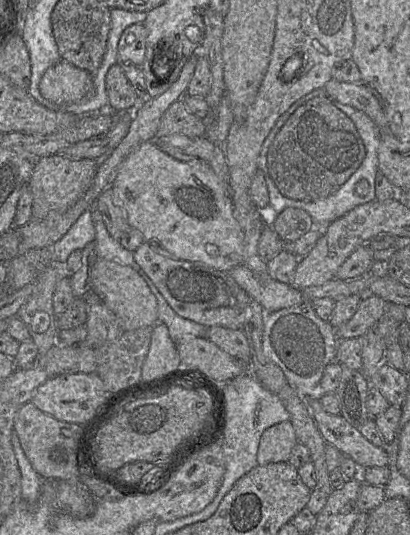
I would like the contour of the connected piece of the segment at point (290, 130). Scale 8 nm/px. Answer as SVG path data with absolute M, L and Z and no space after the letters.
M327 96L316 97L299 107L282 126L269 147L267 167L283 196L313 202L337 192L360 167L365 155L353 121Z

